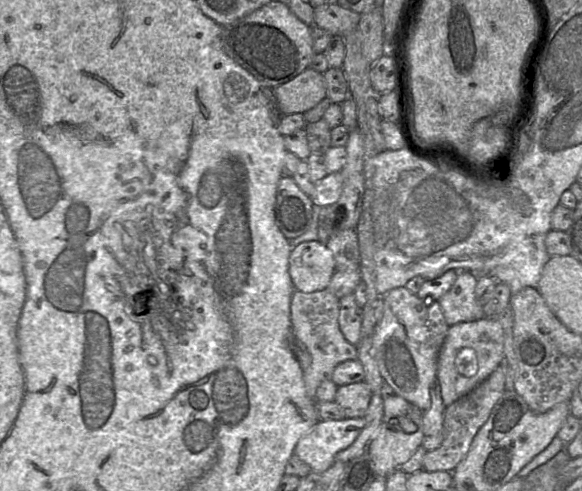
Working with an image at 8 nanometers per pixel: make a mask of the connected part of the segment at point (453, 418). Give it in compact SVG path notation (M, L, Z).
M503 363L473 391L446 407L444 414L443 442L437 449L425 454L422 470L428 472L453 472L458 464L466 457L475 435L485 424L494 405L505 391L506 365Z

